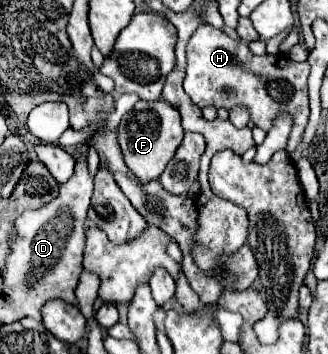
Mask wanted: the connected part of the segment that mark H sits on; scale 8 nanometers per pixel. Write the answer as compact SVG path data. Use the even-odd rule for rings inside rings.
M210 24L198 26L198 30L190 36L186 46L186 78L184 90L190 100L198 108L214 106L232 110L234 106L246 106L250 112L250 120L258 128L270 128L272 118L286 110L294 116L294 128L288 140L288 154L292 154L302 142L306 124L308 124L308 92L306 92L306 76L310 74L308 62L292 62L286 54L264 54L256 56L244 42L236 42L216 30ZM224 86L234 88L234 96L220 94Z

